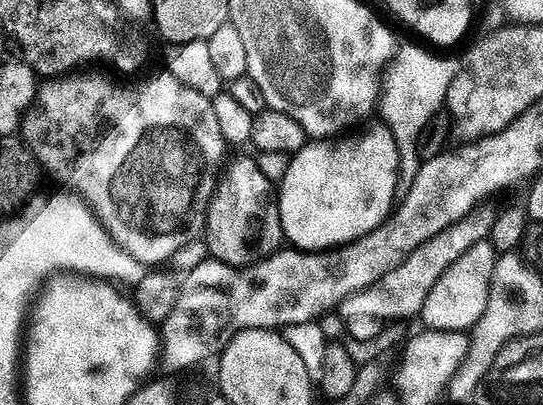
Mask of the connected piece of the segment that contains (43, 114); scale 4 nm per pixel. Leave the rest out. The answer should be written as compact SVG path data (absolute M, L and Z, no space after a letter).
M158 69L155 75L147 79L138 79L135 83L113 83L106 75L78 75L82 73L67 73L50 77L39 86L36 94L36 105L22 116L20 139L27 150L34 154L34 162L43 172L46 171L59 183L59 188L73 193L97 220L98 226L105 231L107 237L119 248L136 261L144 265L162 265L169 261L180 249L180 245L188 245L199 238L206 229L206 214L210 199L214 196L214 188L218 186L220 172L227 158L228 144L220 133L220 124L216 122L216 113L212 110L212 99L204 97L204 93L196 93L196 89L188 89L188 85L176 81L172 73Z

